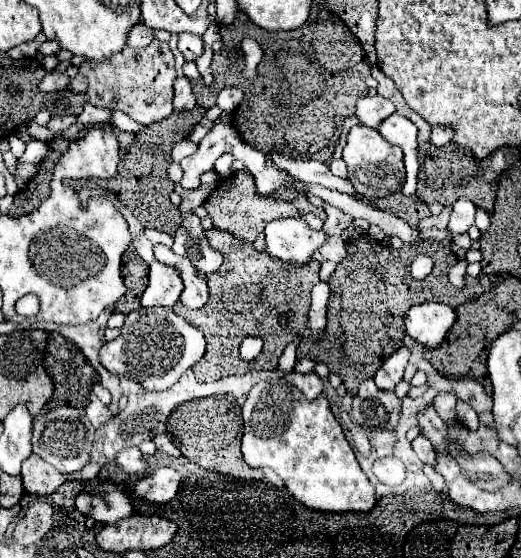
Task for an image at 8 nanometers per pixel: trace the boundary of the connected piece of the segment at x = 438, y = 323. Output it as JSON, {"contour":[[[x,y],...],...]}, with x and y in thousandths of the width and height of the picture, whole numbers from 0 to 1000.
{"contour":[[[810,543],[783,557],[775,568],[775,586],[779,600],[798,615],[814,618],[818,625],[837,625],[852,611],[871,575],[875,561],[868,550],[852,543]]]}

